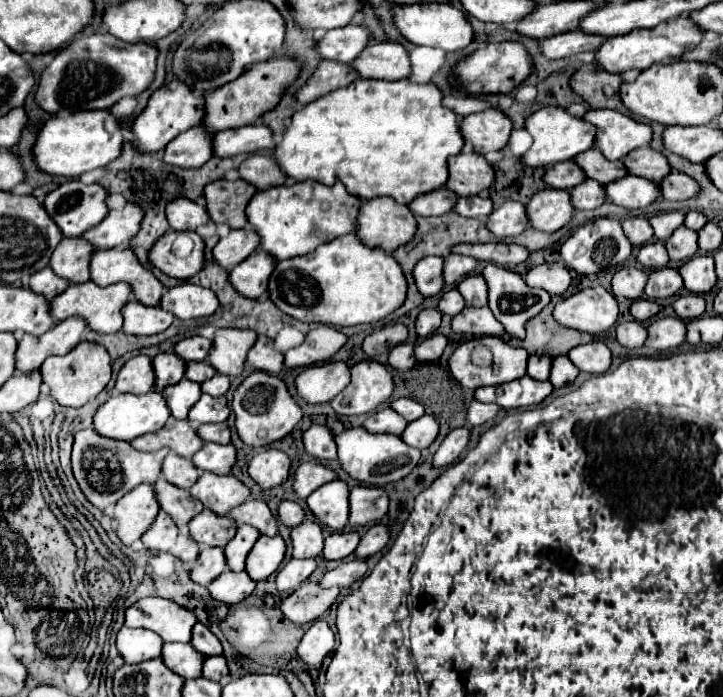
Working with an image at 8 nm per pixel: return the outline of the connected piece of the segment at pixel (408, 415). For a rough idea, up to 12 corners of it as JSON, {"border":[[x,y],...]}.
{"border":[[406,399],[394,401],[392,409],[406,421],[424,415],[418,401]]}

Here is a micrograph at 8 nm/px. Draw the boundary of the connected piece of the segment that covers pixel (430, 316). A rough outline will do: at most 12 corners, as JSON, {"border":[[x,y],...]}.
{"border":[[422,309],[416,319],[416,331],[422,337],[440,327],[438,309]]}

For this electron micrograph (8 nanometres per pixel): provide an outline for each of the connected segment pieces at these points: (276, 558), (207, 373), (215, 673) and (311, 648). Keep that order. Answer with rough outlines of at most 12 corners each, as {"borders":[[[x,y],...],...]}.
{"borders":[[[262,535],[246,559],[254,581],[280,567],[286,543]],[[208,361],[186,365],[186,379],[204,383],[216,375]],[[222,655],[206,657],[202,675],[220,681],[230,675]],[[324,619],[304,633],[298,655],[314,667],[334,651],[336,637]]]}

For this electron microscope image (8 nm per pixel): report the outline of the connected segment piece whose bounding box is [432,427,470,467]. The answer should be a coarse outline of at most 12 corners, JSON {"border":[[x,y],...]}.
{"border":[[456,427],[434,453],[432,465],[446,467],[470,441],[468,427]]}

